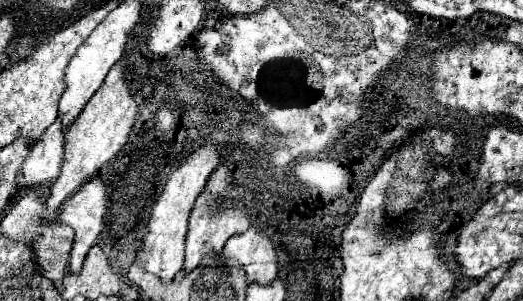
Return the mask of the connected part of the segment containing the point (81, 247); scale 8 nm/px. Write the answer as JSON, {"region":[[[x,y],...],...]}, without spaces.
{"region":[[[99,177],[89,179],[75,195],[71,195],[63,203],[57,221],[63,225],[69,225],[75,231],[75,241],[73,241],[71,259],[69,259],[71,273],[79,273],[87,251],[93,247],[97,235],[101,233],[105,225],[105,219],[103,219],[105,211],[107,211],[105,187],[99,181]]]}

